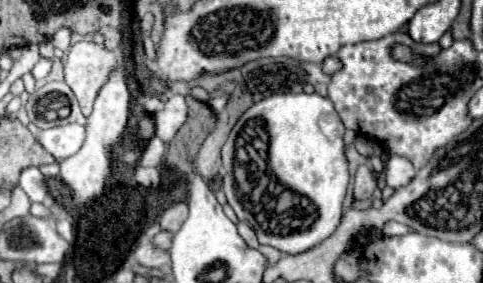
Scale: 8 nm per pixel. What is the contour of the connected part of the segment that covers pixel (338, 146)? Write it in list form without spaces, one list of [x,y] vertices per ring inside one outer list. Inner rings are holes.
[[[271,94],[253,104],[233,126],[223,146],[223,192],[241,222],[247,222],[261,244],[299,254],[321,244],[339,226],[349,184],[345,158],[345,126],[329,98],[319,94]]]

